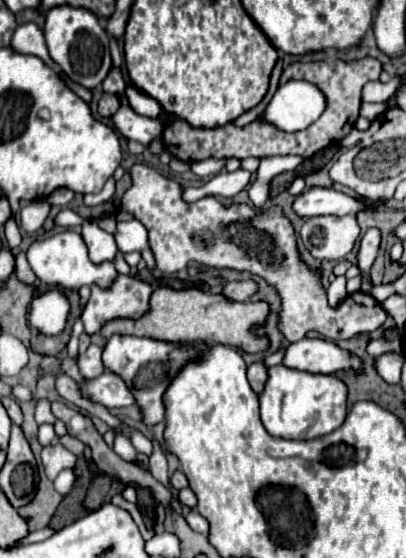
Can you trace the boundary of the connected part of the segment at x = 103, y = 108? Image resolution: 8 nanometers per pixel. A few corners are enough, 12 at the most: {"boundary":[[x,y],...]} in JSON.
{"boundary":[[103,93],[99,113],[111,117],[117,113],[119,97]]}

